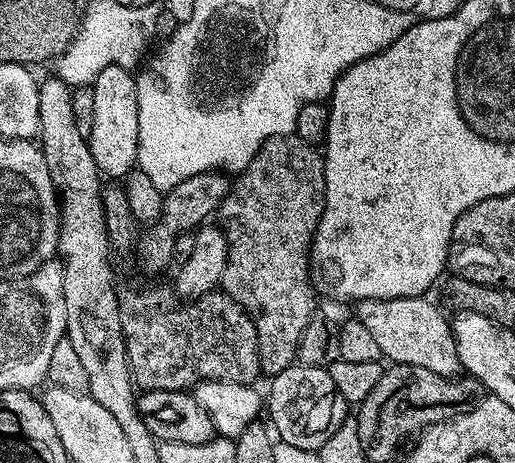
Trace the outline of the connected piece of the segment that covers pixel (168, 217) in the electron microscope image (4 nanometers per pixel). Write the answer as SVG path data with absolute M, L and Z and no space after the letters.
M221 170L196 173L196 177L188 177L188 181L180 181L171 191L165 192L163 209L159 219L149 224L141 232L140 242L136 251L142 254L142 267L146 271L162 271L166 266L171 266L174 258L174 242L180 233L194 231L207 222L210 214L221 208L226 195L231 189L232 183L225 179Z

